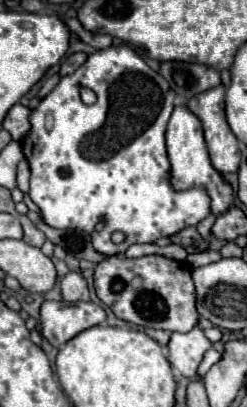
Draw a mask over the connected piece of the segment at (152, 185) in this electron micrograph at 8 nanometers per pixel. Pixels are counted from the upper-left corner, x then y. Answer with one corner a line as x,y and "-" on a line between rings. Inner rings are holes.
127,44
109,46
89,54
87,62
59,84
31,110
31,128
21,138
23,154
31,168
29,196
39,206
43,220
53,228
79,228
91,234
97,252
113,256
131,244
155,242
161,236
173,236
187,226
197,226
209,214
209,196
203,188
175,192
169,186
169,160
165,152
165,128
173,112
175,94
165,78
151,70
141,56
-
79,84
97,94
97,102
87,106
79,98
-
103,222
101,230
95,226
-
123,232
125,242
113,244
111,234

